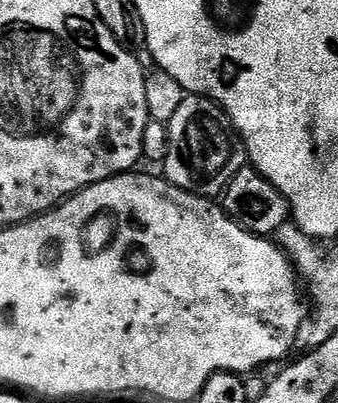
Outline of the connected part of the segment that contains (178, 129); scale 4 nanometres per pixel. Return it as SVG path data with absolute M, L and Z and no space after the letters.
M187 94L186 99L170 118L168 149L164 164L165 182L173 187L190 191L203 197L218 197L225 191L236 173L247 166L246 147L232 121L218 104L205 95Z

